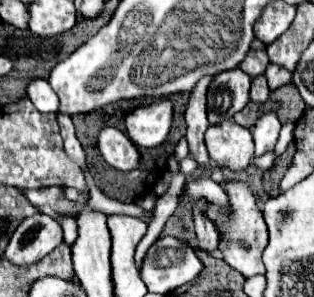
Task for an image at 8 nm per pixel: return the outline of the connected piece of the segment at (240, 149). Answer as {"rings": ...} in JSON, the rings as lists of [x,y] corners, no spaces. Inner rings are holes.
{"rings":[[[222,122],[206,130],[206,148],[210,160],[220,168],[242,172],[254,158],[254,142],[248,128],[236,122]]]}

